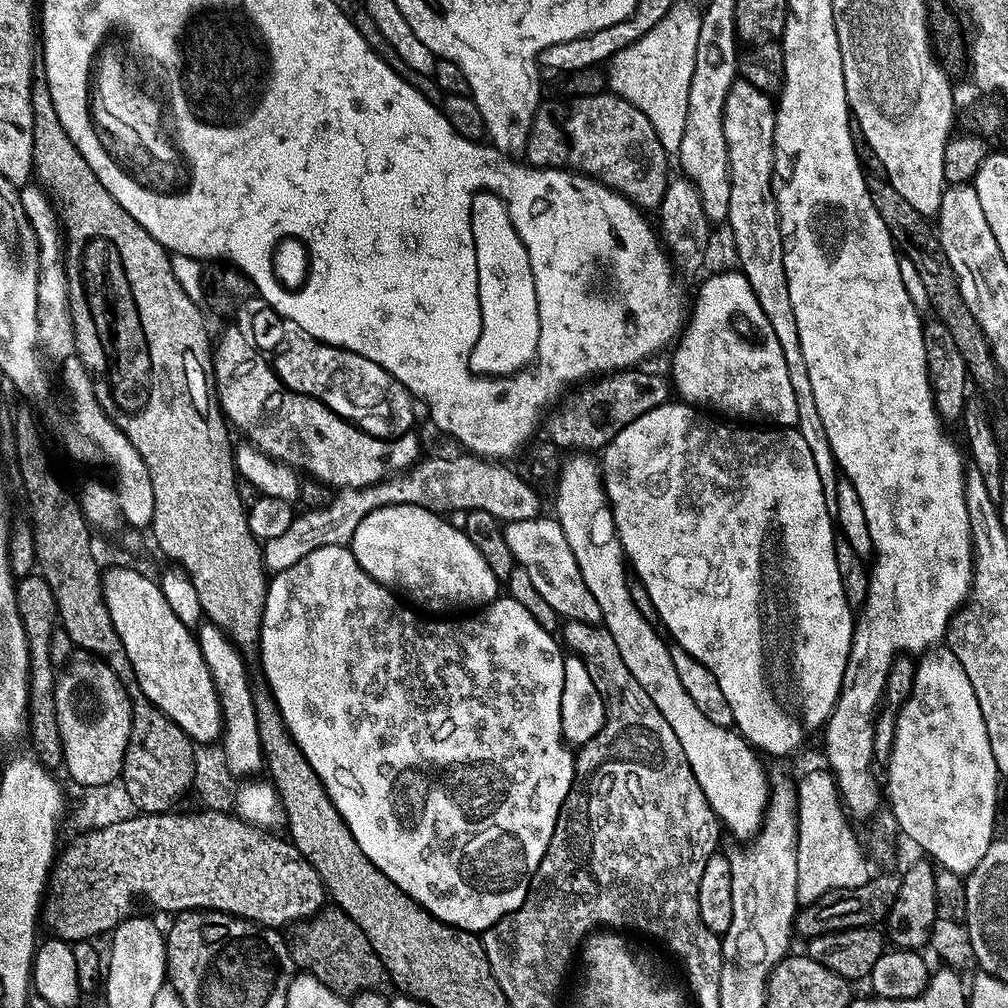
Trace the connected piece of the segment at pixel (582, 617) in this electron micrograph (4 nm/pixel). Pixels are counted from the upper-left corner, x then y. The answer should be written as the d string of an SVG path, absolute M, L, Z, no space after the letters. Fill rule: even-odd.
M547 516L516 522L505 527L504 537L516 563L529 574L534 586L540 591L542 598L554 607L565 621L601 625L604 615L601 606L594 601L594 594L587 589L586 582L578 567L578 560L570 549L558 520Z

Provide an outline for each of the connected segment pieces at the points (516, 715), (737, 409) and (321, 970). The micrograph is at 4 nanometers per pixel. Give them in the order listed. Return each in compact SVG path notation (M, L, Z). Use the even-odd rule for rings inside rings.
M326 546L325 549L315 550L308 558L303 558L302 562L298 562L296 566L285 572L275 573L271 577L264 607L264 625L260 631L258 657L260 656L260 664L264 667L264 676L268 679L267 691L275 700L280 717L284 719L284 724L288 728L288 733L294 738L298 750L302 750L306 762L310 762L314 774L318 774L322 786L326 786L338 814L342 814L346 826L350 826L350 834L354 834L354 842L358 842L358 846L362 846L362 854L366 854L366 858L370 858L370 862L374 862L374 866L378 866L378 870L382 870L382 874L386 874L386 878L390 878L390 882L394 882L394 886L398 886L398 890L402 890L411 900L422 905L434 918L438 918L444 924L451 924L453 928L460 928L464 932L483 934L490 931L498 922L502 922L502 918L517 912L526 902L534 874L538 874L538 866L542 866L542 858L546 858L546 850L550 850L550 842L557 839L556 827L560 811L573 784L576 783L576 756L562 734L562 686L566 686L566 666L564 665L566 652L561 641L553 633L542 630L542 626L538 626L538 621L530 615L530 610L526 610L526 606L522 606L522 602L514 602L510 598L494 600L475 614L465 616L468 616L465 620L429 618L427 615L413 610L397 593L374 582L374 578L370 578L370 574L366 574L366 570L362 570L362 566L358 566L358 558L354 558L351 547Z
M741 271L718 274L703 284L675 352L672 382L677 395L691 407L708 410L712 406L732 416L756 418L764 420L758 422L784 428L795 429L799 425L797 394L791 385L782 346L766 312L762 310L755 290Z
M335 906L327 907L311 921L293 925L286 939L297 969L318 978L342 997L350 998L360 992L379 991L389 985L390 977L385 964L378 958L365 932Z

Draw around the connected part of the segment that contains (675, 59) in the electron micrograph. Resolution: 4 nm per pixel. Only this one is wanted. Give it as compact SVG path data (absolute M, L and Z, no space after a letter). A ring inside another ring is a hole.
M678 2L670 10L670 14L666 14L666 18L662 18L662 22L658 22L658 26L650 30L650 34L618 53L606 68L608 84L612 87L609 89L626 102L638 106L638 110L642 110L642 114L650 118L650 126L654 126L662 146L670 154L680 153L682 137L686 134L686 114L690 114L690 86L694 82L694 62L698 58L698 34L702 34L701 9Z

